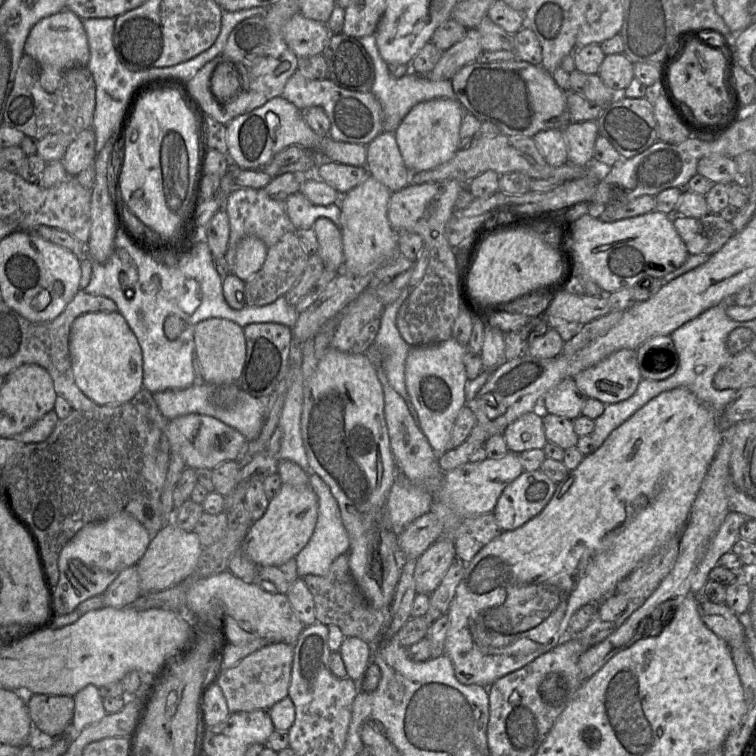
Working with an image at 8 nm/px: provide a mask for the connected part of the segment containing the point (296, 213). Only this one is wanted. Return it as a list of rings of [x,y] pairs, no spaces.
[[[297,192],[286,200],[286,211],[297,230],[310,229],[318,218],[330,219],[341,230],[341,209],[339,202],[328,206],[312,204],[306,196]]]

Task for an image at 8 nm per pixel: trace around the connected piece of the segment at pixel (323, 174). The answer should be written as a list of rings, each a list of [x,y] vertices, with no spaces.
[[[330,162],[316,168],[315,176],[334,188],[340,195],[345,195],[363,183],[370,173],[366,167]]]

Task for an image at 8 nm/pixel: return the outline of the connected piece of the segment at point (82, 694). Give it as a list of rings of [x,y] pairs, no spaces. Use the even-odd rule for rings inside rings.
[[[88,685],[73,696],[74,715],[68,733],[80,733],[84,728],[100,721],[106,716],[100,691],[94,685]]]

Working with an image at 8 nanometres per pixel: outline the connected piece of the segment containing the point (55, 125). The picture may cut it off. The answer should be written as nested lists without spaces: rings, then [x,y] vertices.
[[[24,54],[5,105],[3,124],[37,140],[48,134],[76,137],[83,130],[92,128],[95,106],[96,86],[87,66],[76,66],[66,70],[57,90],[47,93],[40,84],[39,64],[31,56]]]

